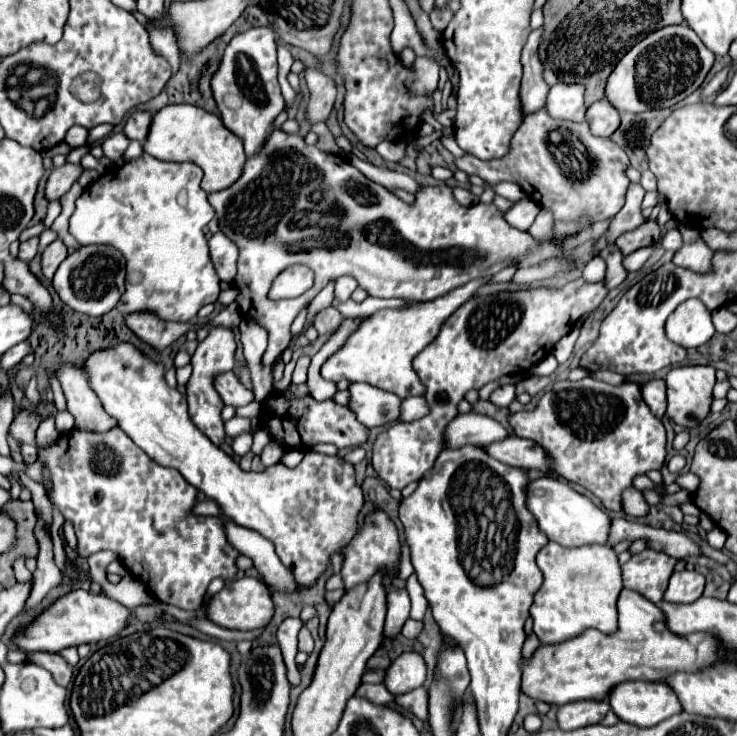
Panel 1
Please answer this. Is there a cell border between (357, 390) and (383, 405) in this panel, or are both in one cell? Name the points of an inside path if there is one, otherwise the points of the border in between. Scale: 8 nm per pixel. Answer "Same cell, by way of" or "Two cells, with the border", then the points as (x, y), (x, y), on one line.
Same cell, by way of (370, 396)

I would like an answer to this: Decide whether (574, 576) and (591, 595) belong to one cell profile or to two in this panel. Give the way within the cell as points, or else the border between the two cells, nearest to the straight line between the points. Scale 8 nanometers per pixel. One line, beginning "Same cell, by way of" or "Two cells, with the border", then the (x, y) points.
Same cell, by way of (586, 584)

